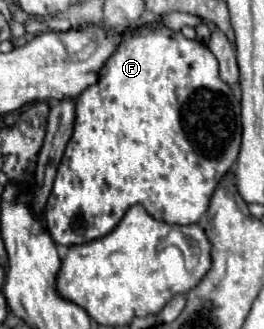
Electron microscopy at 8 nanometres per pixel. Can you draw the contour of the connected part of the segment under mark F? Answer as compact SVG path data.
M165 26L135 34L109 58L99 82L77 96L73 136L45 208L47 230L57 244L85 244L109 234L133 204L141 204L155 220L167 224L197 224L207 212L215 188L237 162L239 148L241 104L219 78L217 58L211 50Z

